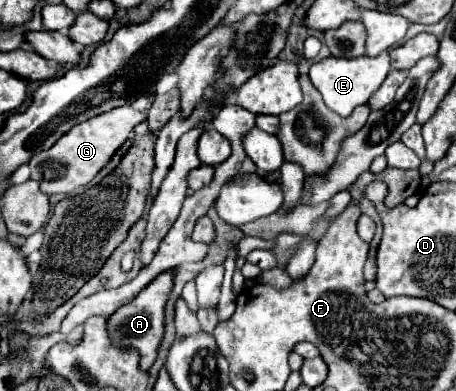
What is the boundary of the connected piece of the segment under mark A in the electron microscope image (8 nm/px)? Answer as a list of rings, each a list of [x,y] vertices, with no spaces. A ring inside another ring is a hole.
[[[164,272],[164,274],[156,276],[140,294],[136,294],[136,298],[132,298],[132,302],[120,306],[120,310],[116,310],[112,316],[108,316],[106,330],[108,330],[112,344],[122,350],[130,350],[130,348],[138,350],[140,370],[148,370],[156,358],[156,350],[158,350],[162,334],[164,334],[164,304],[166,304],[166,296],[168,296],[170,288],[172,288],[172,272]]]

